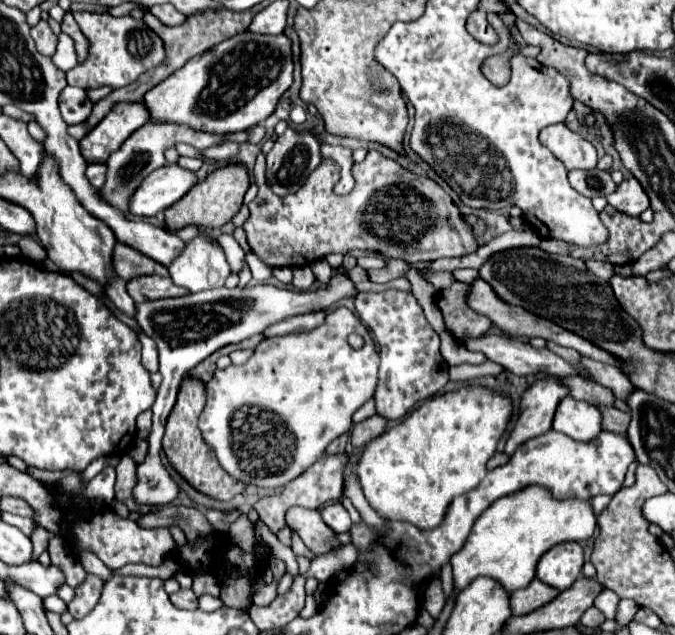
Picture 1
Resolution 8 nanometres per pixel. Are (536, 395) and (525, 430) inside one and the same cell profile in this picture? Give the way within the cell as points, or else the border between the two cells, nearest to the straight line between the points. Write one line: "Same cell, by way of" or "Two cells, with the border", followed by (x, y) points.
Same cell, by way of (541, 409), (527, 431)

